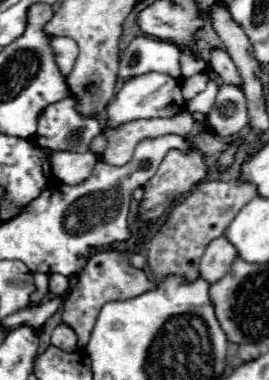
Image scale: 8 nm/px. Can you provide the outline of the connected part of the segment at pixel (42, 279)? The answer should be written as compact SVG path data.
M34 274L34 282L36 282L36 294L32 296L32 302L38 304L42 300L42 296L48 292L48 276L46 274Z

